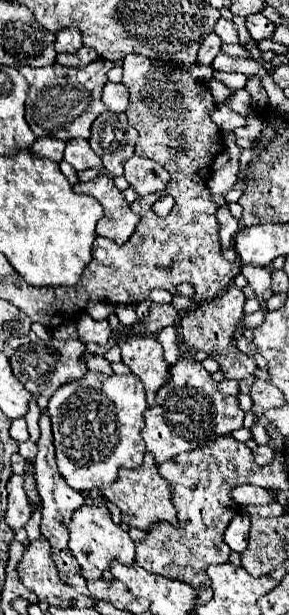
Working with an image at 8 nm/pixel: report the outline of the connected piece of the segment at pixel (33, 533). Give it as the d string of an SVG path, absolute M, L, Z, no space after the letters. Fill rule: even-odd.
M34 510L36 516L30 518L30 522L26 524L26 532L28 532L28 542L34 542L34 538L40 538L40 512L42 510Z

